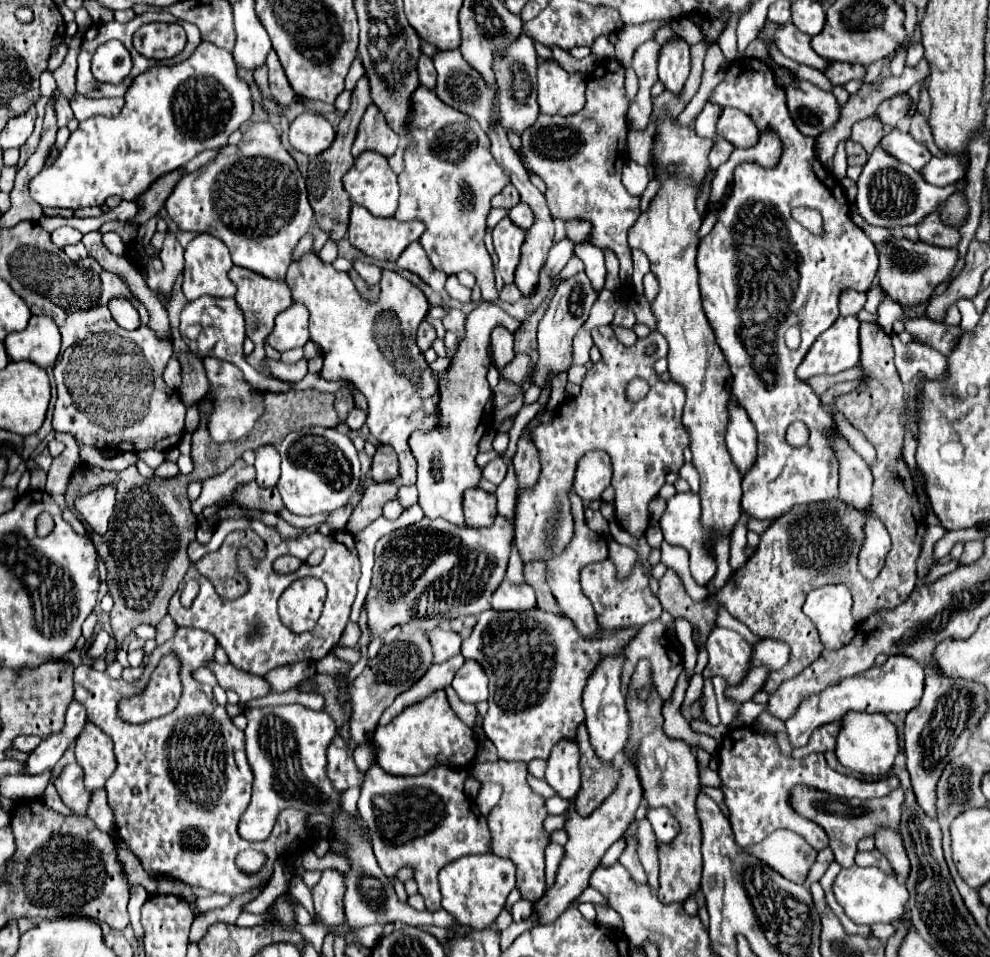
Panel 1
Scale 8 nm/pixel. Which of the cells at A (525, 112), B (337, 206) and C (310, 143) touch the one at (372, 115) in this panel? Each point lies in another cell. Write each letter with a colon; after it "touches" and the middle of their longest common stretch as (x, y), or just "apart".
A: apart
B: touches (357, 130)
C: apart

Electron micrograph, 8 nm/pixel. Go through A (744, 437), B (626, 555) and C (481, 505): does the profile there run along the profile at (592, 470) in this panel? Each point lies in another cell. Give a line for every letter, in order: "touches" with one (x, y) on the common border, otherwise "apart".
A: apart
B: apart
C: apart

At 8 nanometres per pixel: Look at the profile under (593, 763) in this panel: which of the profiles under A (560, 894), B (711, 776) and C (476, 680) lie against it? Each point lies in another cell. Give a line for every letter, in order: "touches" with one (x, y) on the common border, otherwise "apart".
A: touches (601, 803)
B: apart
C: apart

